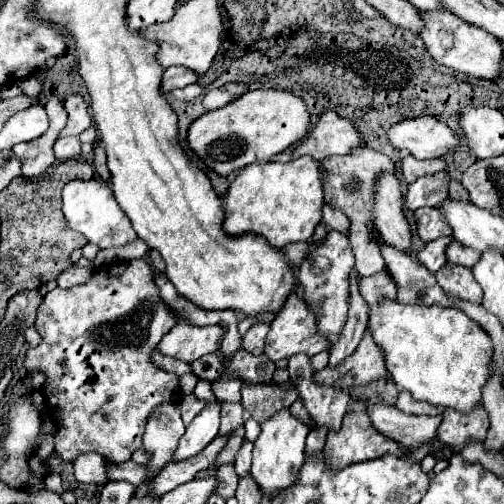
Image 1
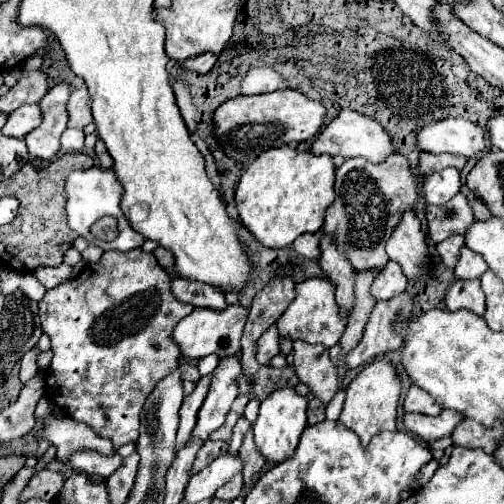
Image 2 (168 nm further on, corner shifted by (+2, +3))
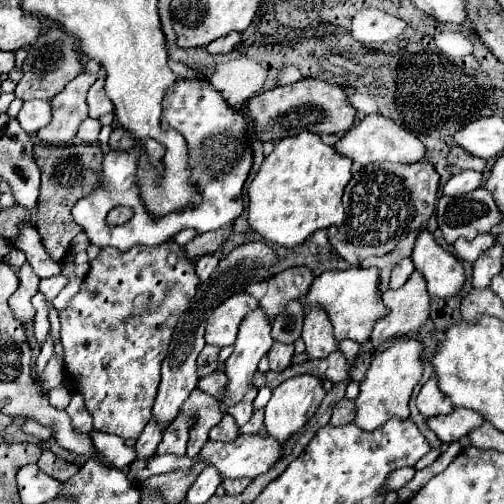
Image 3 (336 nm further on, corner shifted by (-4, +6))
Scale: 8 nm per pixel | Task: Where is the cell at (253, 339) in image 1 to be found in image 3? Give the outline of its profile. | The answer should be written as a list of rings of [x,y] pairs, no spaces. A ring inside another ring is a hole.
[[[275,342],[273,348],[269,350],[269,364],[273,372],[283,372],[285,368],[289,368],[291,358],[293,358],[293,344]]]

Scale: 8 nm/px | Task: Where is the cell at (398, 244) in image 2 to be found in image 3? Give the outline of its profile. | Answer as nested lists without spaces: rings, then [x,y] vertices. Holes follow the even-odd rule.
[[[431,232],[419,234],[411,260],[415,268],[425,276],[431,296],[445,300],[461,292],[465,284],[463,264],[453,254],[443,250]]]

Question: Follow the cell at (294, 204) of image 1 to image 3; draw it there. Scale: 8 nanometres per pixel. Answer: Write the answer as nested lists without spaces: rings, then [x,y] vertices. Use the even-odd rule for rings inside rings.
[[[303,132],[283,138],[265,158],[259,174],[249,186],[249,224],[267,242],[293,248],[315,230],[343,224],[343,190],[351,180],[353,160],[323,144],[319,134]]]

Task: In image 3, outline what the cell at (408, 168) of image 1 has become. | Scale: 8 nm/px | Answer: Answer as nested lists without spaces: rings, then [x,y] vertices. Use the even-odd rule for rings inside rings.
[[[453,146],[451,152],[449,152],[449,164],[455,166],[455,168],[459,168],[459,170],[479,170],[479,172],[483,172],[487,160],[475,158],[467,150],[463,150],[459,146]]]

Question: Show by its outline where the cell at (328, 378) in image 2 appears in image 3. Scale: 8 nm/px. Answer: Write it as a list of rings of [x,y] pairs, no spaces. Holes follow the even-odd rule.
[[[313,308],[311,312],[307,312],[303,340],[307,344],[307,354],[311,360],[327,358],[337,348],[337,340],[331,332],[331,320],[327,320],[327,312],[323,312],[321,308]]]

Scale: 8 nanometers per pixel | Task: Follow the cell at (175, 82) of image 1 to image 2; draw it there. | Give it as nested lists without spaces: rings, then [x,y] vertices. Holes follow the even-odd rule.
[[[203,53],[203,55],[197,55],[197,57],[189,57],[181,63],[183,69],[191,69],[191,71],[197,71],[197,73],[207,73],[217,61],[217,55],[211,55],[211,53]]]

